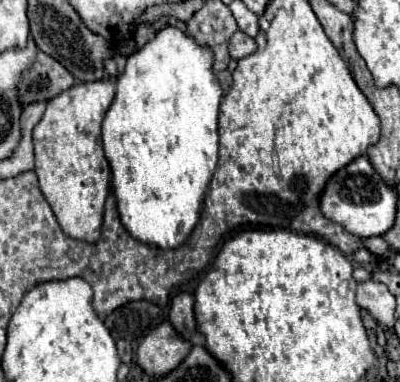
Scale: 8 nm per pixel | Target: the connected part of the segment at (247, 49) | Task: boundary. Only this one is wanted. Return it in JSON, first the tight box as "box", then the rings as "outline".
{"box":[229,30,257,60],"outline":[[[239,30],[229,38],[229,56],[231,56],[233,60],[241,60],[241,58],[245,58],[247,54],[251,54],[251,52],[255,52],[255,50],[257,50],[255,40],[249,38],[249,36],[245,36],[245,34],[239,32]]]}

